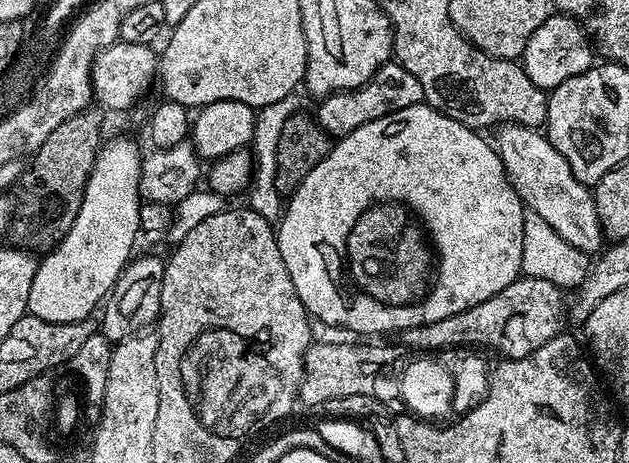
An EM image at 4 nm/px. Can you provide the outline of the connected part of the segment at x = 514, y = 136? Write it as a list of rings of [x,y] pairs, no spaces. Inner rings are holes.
[[[500,124],[494,134],[493,146],[500,162],[504,162],[504,170],[523,205],[529,211],[540,214],[540,218],[544,218],[552,230],[556,230],[566,242],[572,242],[572,246],[581,252],[601,253],[604,248],[604,233],[596,214],[594,193],[578,181],[576,174],[572,174],[572,166],[564,162],[564,154],[552,146],[545,131],[523,124]]]

